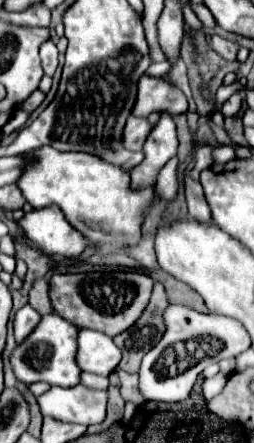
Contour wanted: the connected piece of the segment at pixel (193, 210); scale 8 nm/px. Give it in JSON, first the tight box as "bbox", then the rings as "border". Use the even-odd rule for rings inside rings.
{"bbox":[185,176,213,224],"border":[[[185,176],[185,196],[187,196],[187,206],[189,206],[189,216],[197,222],[211,224],[213,218],[211,218],[211,210],[207,206],[203,188],[199,182],[191,180],[189,176]]]}

